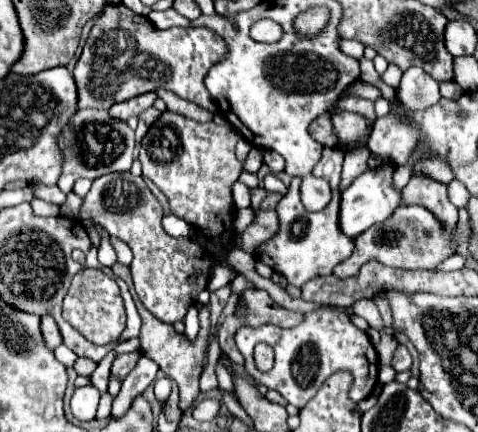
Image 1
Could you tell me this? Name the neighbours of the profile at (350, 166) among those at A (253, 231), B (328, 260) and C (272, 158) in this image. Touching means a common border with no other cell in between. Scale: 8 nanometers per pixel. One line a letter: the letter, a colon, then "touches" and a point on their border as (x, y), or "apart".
A: apart
B: touches (340, 172)
C: apart

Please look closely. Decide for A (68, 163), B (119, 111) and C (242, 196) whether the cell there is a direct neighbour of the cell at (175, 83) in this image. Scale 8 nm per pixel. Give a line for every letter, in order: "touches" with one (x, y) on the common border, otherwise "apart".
A: touches (92, 108)
B: touches (130, 99)
C: apart

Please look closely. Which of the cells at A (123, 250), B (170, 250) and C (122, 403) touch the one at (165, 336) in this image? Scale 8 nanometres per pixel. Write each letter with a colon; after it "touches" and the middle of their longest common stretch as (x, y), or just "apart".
A: touches (123, 264)
B: touches (143, 303)
C: touches (151, 359)

